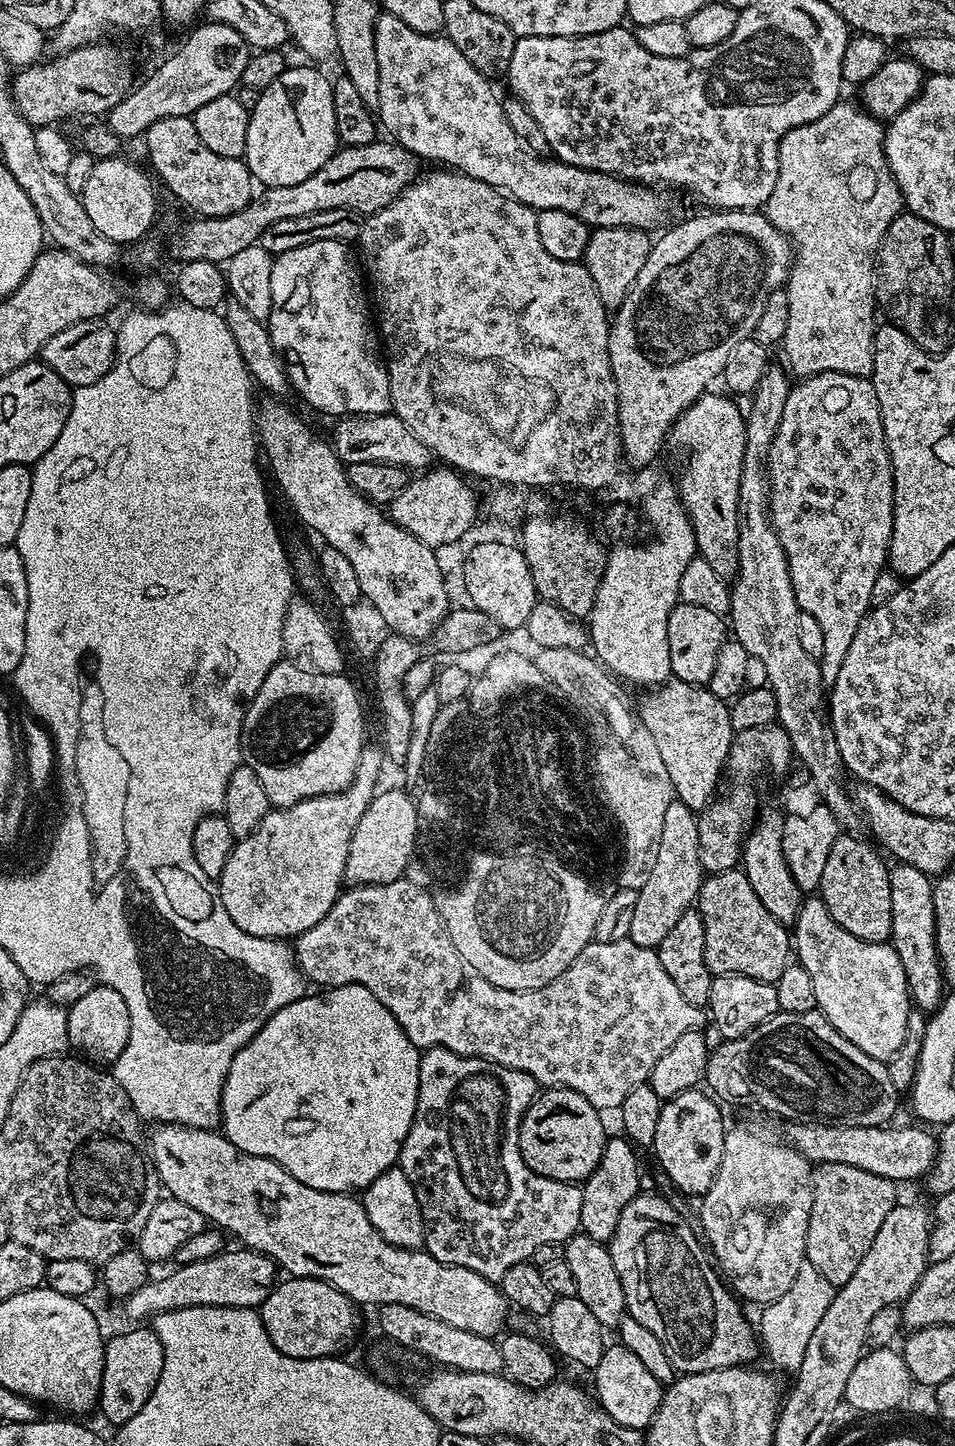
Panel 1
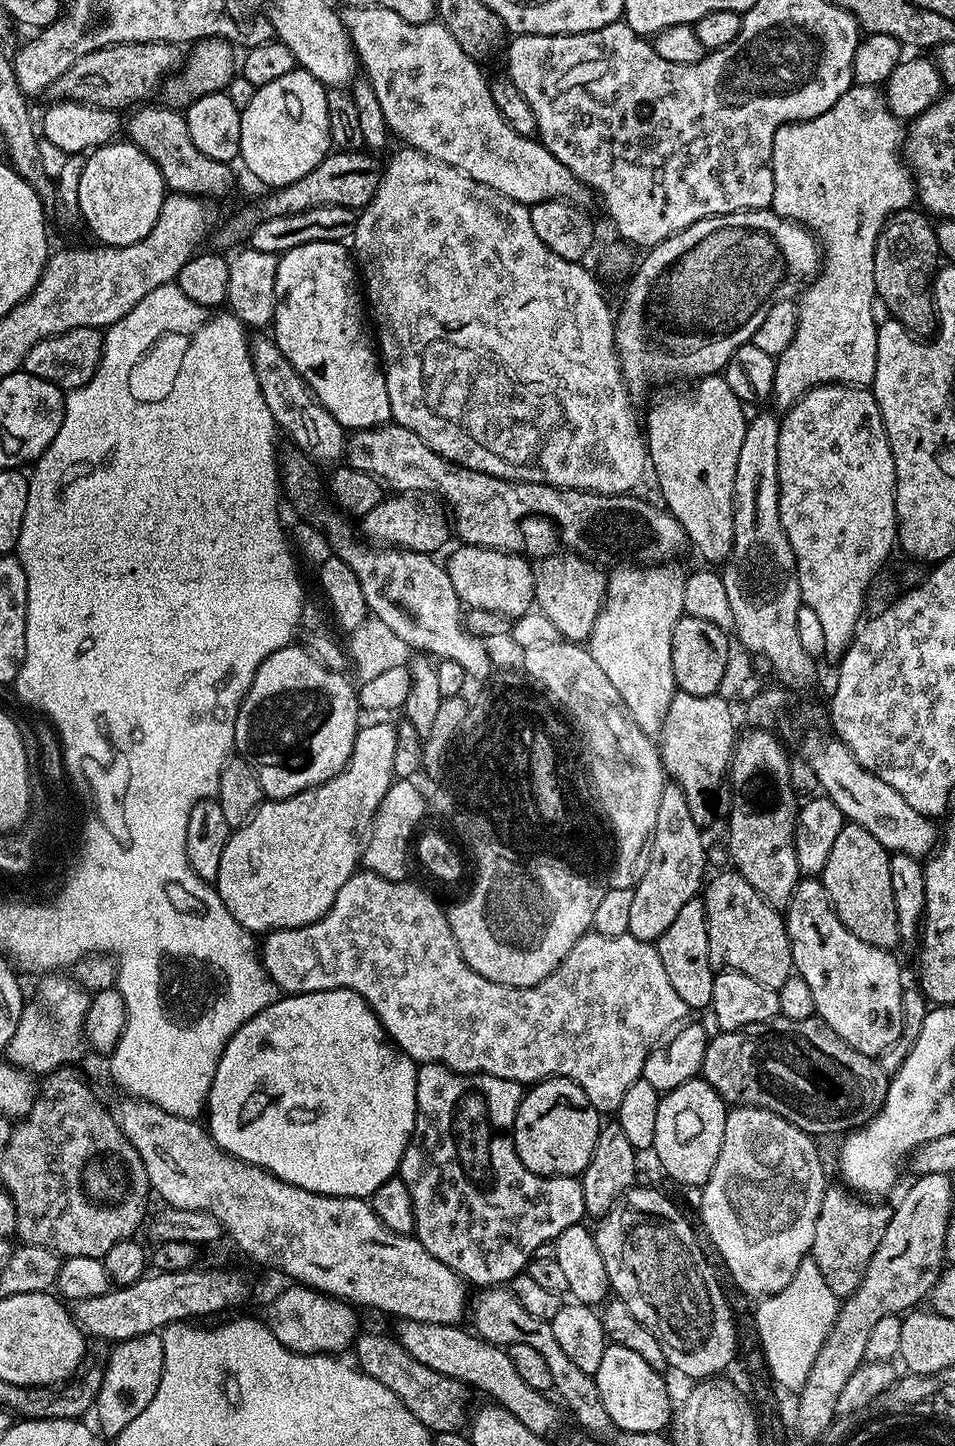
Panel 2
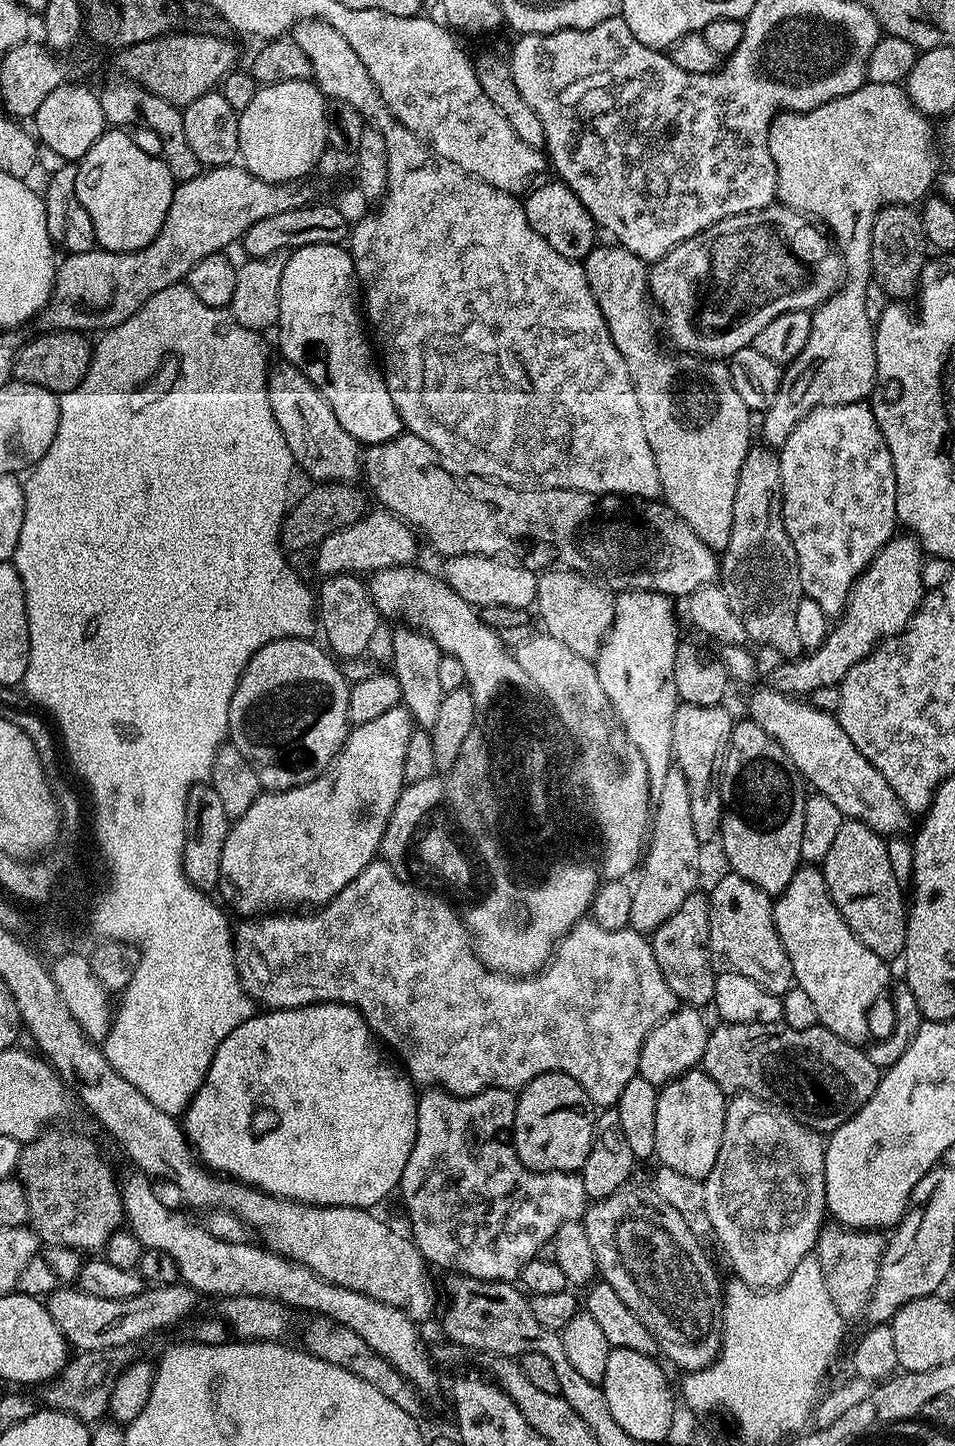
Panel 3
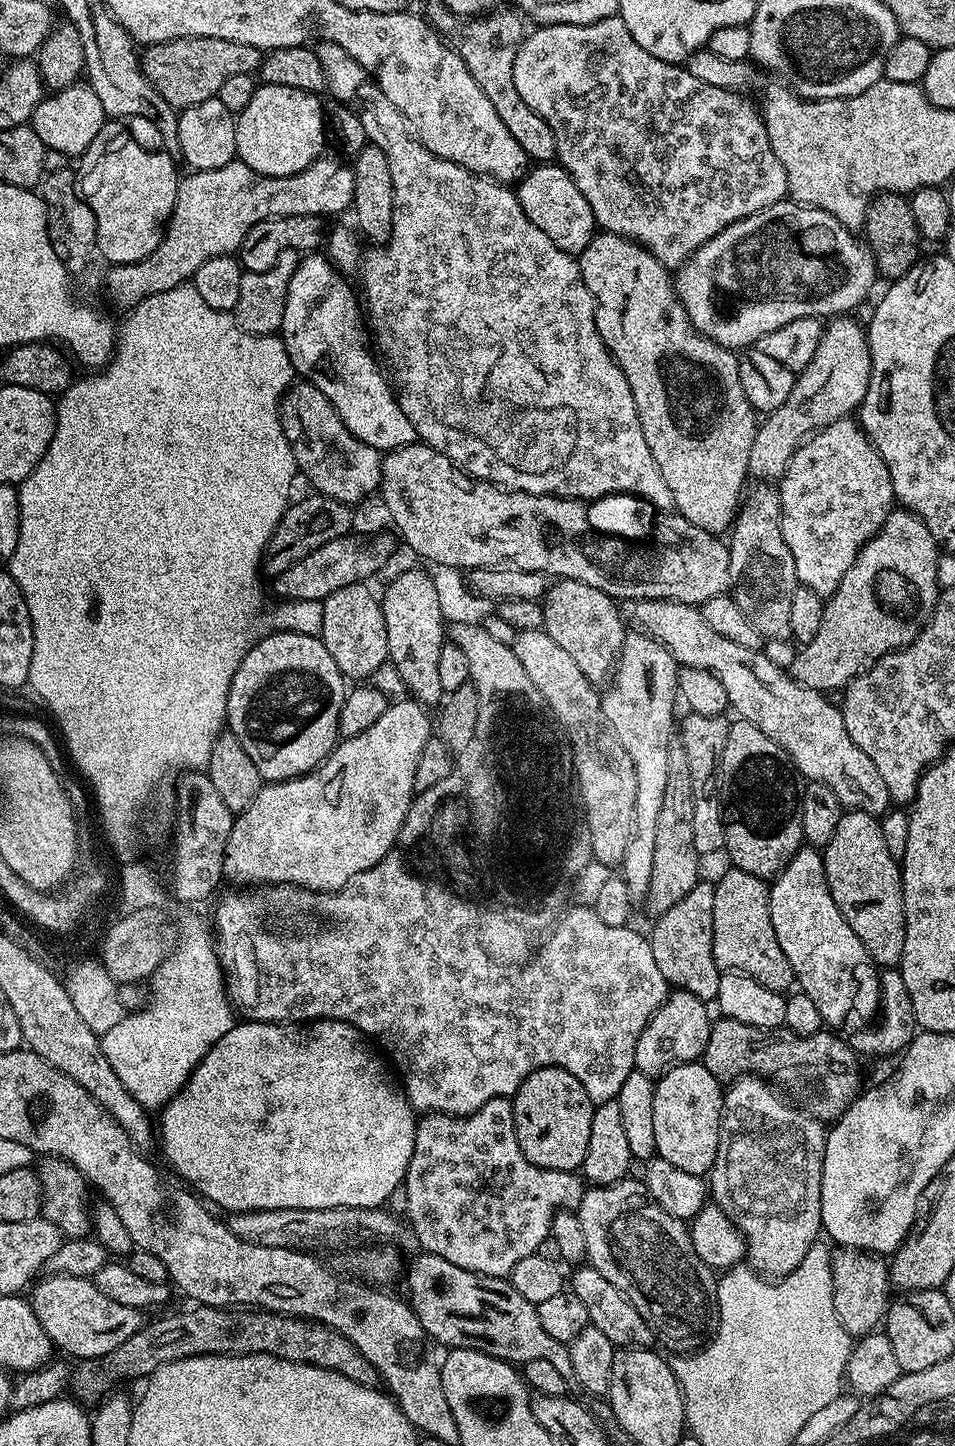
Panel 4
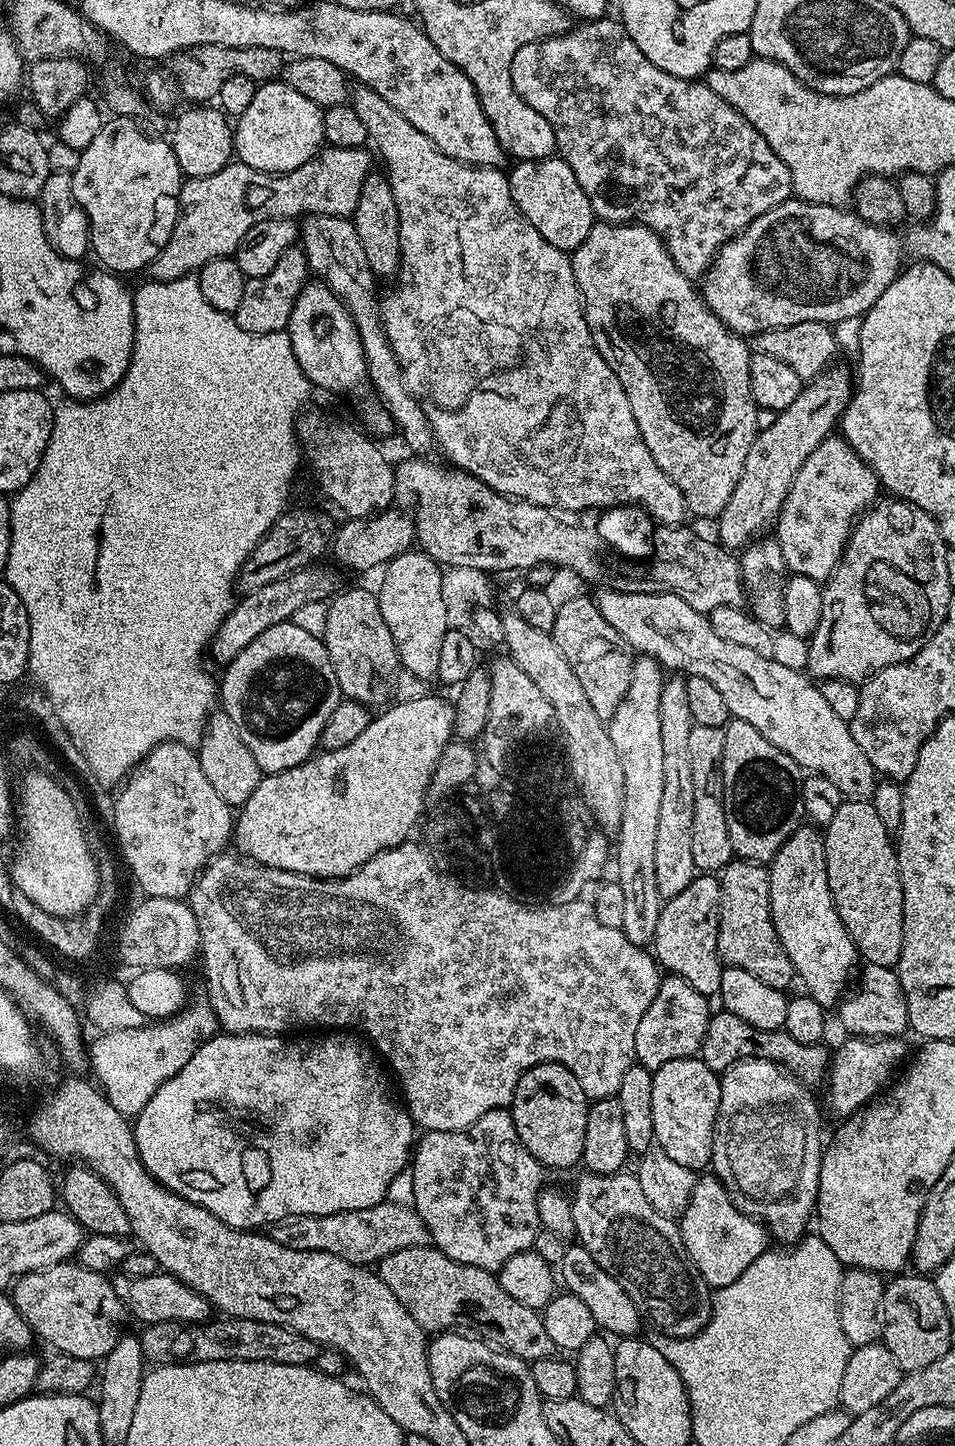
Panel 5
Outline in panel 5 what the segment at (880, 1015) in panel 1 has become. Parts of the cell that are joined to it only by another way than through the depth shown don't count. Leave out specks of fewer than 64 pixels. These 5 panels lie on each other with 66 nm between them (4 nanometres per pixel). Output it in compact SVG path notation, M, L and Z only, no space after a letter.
M801 826L790 834L788 841L774 854L767 865L770 882L770 910L774 930L778 930L778 938L782 942L782 950L790 958L796 976L804 983L803 991L814 998L826 1010L832 1010L840 1004L845 995L844 987L858 968L858 953L838 910L834 906L834 898L830 894L830 882L826 874L826 858L824 857L824 837L816 826Z

